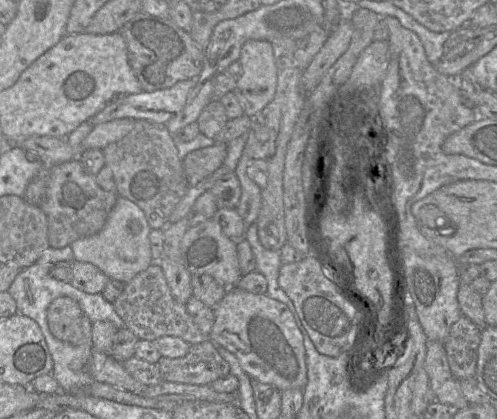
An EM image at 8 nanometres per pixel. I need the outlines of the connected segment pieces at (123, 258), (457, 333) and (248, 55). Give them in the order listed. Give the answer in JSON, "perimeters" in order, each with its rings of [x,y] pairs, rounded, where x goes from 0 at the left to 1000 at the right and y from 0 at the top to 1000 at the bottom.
{"perimeters":[[[[237,468],[207,544],[193,558],[147,575],[149,621],[195,635],[221,666],[256,675],[308,625],[300,558],[304,544],[290,506],[266,480]]],[[[938,754],[909,776],[891,823],[905,883],[922,907],[956,902],[966,816],[968,785]]],[[[501,95],[485,115],[481,148],[487,179],[475,193],[469,215],[491,260],[491,274],[511,279],[549,241],[557,210],[557,160],[549,129],[549,112],[539,98]]]]}

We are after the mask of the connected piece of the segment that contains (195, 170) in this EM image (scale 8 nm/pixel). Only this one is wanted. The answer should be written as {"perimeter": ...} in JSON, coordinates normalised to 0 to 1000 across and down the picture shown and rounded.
{"perimeter":[[[435,341],[429,348],[380,365],[366,384],[380,446],[396,442],[451,391],[459,341]]]}

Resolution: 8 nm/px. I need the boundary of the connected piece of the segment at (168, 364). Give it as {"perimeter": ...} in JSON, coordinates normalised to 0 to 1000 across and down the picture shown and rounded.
{"perimeter":[[[425,811],[384,823],[384,833],[368,852],[324,852],[316,869],[328,907],[336,912],[423,919],[463,893],[461,869]]]}

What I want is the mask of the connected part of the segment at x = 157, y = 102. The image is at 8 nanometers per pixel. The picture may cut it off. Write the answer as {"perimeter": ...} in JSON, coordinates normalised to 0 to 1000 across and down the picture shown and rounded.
{"perimeter":[[[380,189],[334,212],[233,232],[177,289],[189,301],[245,282],[334,296],[370,258],[394,198],[396,189]]]}

